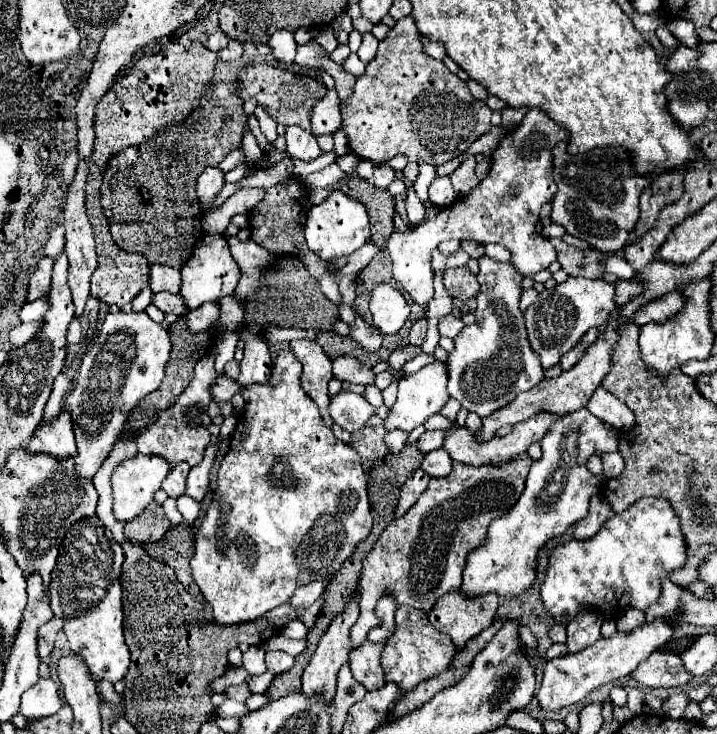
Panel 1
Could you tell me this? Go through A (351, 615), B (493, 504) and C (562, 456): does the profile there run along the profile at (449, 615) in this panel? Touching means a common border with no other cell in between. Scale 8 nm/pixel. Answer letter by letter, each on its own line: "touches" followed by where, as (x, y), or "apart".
A: apart
B: touches (441, 597)
C: touches (479, 596)

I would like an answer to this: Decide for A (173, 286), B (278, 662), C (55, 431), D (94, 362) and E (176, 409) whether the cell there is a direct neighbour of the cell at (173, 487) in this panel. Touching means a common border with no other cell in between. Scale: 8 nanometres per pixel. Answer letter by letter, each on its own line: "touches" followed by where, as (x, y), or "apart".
A: apart
B: apart
C: apart
D: apart
E: touches (182, 461)

